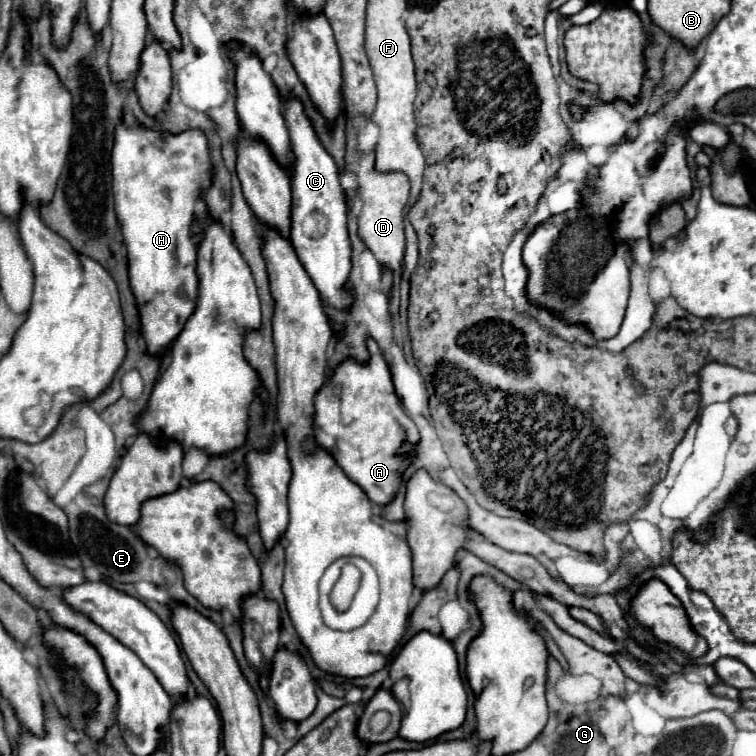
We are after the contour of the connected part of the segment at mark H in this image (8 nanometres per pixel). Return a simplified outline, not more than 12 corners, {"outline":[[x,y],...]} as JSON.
{"outline":[[124,122],[116,218],[142,334],[164,354],[196,308],[202,130]]}

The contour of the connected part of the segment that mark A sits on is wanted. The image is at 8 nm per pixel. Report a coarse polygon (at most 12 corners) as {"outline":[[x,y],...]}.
{"outline":[[374,340],[316,396],[314,432],[378,506],[418,442]]}

